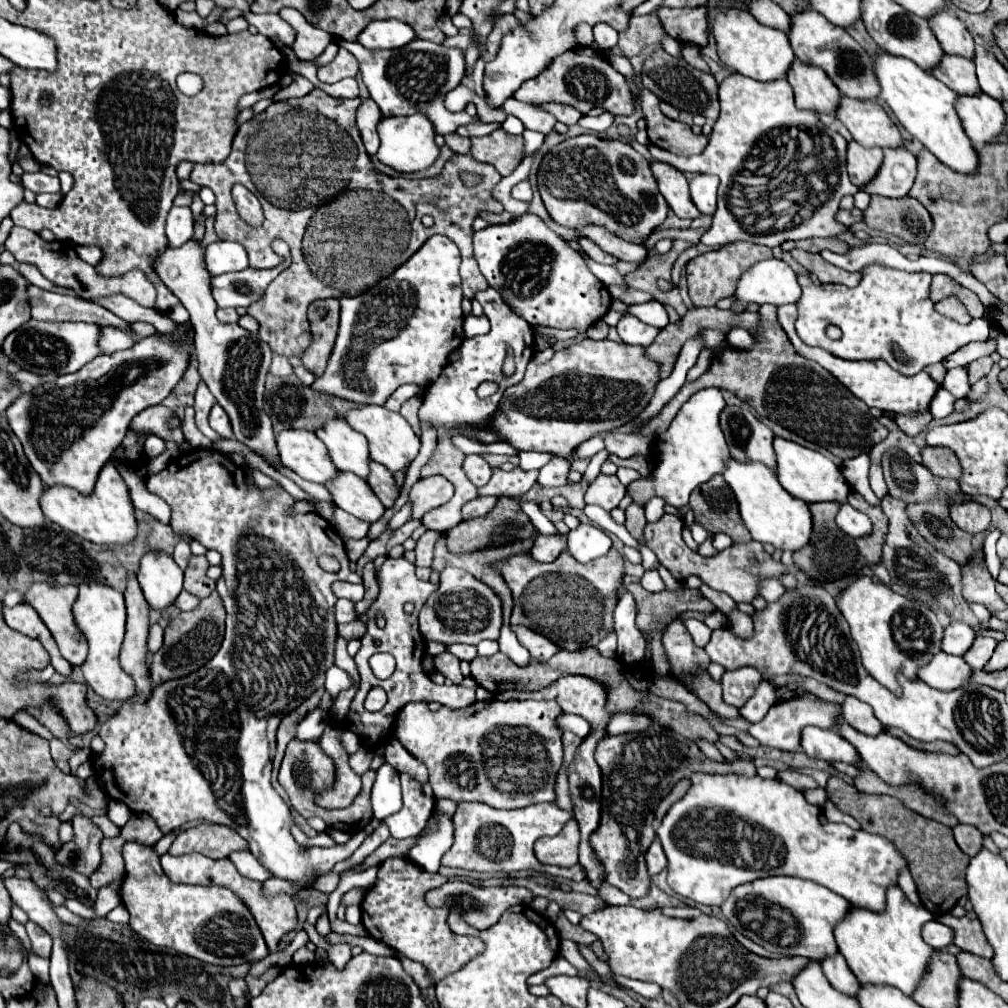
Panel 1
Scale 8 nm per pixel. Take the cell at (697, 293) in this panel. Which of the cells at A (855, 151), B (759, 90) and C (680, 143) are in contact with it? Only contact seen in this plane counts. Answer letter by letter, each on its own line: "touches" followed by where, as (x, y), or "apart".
A: apart
B: touches (749, 242)
C: apart

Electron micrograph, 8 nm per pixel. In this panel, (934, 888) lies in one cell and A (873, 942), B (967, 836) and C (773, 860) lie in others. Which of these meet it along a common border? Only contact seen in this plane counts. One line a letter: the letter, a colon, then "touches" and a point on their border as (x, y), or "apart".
A: touches (928, 910)
B: touches (957, 844)
C: touches (890, 841)

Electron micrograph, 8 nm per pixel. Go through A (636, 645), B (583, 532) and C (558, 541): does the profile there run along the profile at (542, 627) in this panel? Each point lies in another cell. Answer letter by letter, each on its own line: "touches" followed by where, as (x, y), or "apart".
A: touches (615, 607)
B: touches (590, 560)
C: touches (545, 562)

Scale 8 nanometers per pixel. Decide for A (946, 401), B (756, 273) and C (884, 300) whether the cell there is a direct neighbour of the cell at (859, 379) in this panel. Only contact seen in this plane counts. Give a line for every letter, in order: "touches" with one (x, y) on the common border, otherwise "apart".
A: touches (933, 399)
B: touches (786, 304)
C: touches (846, 358)

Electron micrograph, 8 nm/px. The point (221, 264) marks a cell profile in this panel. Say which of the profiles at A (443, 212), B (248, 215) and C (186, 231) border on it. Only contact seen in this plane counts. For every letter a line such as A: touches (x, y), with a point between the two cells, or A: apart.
A: touches (234, 241)
B: apart
C: apart

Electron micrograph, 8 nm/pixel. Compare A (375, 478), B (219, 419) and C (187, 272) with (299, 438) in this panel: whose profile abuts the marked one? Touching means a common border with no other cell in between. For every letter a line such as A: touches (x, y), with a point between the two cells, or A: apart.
A: apart
B: apart
C: touches (277, 449)

